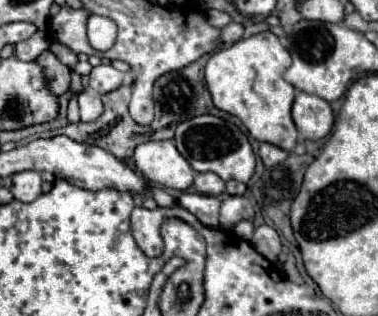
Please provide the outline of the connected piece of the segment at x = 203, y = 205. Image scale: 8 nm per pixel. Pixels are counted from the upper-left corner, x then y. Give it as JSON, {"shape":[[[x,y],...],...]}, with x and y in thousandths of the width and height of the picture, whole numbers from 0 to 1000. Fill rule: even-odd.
{"shape":[[[484,608],[468,633],[484,658],[495,658],[521,696],[553,722],[579,715],[579,652],[585,627],[574,620],[542,620],[542,614],[516,614],[516,608]]]}

